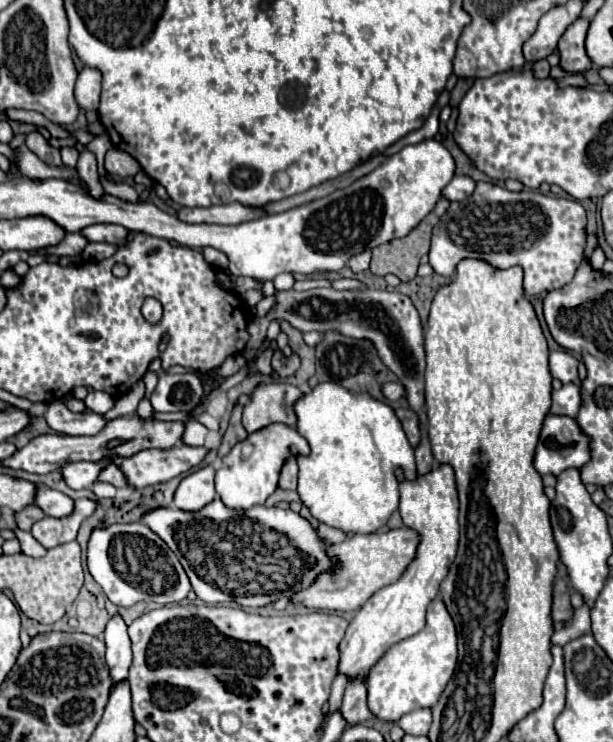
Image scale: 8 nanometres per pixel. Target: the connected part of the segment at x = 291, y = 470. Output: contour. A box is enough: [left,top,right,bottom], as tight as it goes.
[279,456,297,490]

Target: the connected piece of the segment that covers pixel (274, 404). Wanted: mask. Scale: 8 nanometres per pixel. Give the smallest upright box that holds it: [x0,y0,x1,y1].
[243,382,301,434]

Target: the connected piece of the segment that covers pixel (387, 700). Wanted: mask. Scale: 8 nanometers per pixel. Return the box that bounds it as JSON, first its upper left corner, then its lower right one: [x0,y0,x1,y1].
[367,598,457,722]

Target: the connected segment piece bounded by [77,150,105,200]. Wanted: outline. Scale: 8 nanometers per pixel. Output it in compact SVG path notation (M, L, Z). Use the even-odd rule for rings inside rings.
M81 152L79 156L79 162L77 162L77 174L79 178L85 182L87 186L87 192L93 196L93 198L101 198L105 194L101 182L99 182L99 172L97 172L97 160L95 160L95 154L91 152Z

